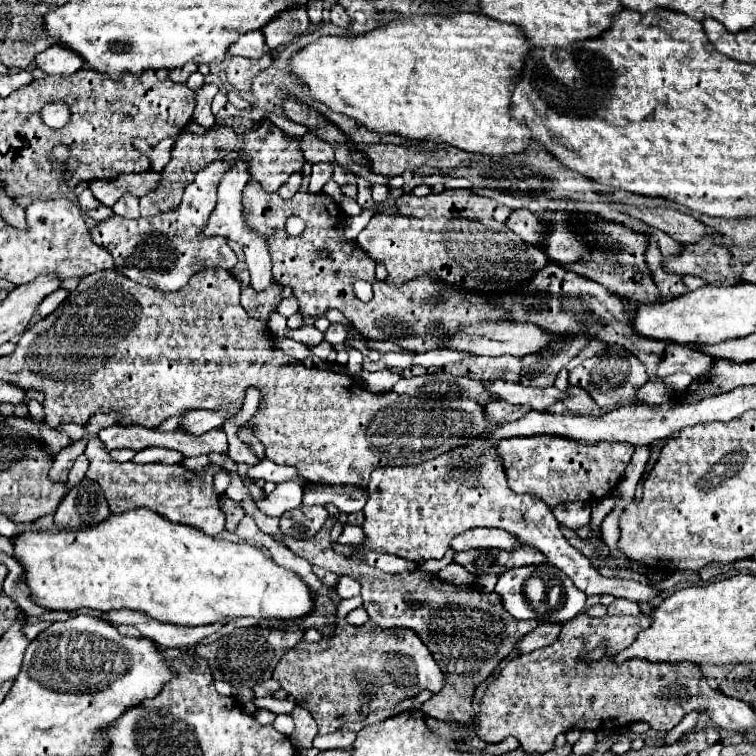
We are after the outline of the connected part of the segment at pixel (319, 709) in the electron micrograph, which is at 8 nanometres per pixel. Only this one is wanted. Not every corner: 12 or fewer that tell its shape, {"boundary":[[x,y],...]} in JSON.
{"boundary":[[338,622],[274,678],[320,732],[446,680],[412,630]]}

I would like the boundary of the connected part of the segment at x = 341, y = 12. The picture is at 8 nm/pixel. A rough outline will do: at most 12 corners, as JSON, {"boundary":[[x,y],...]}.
{"boundary":[[340,4],[332,8],[332,24],[350,28],[350,18]]}

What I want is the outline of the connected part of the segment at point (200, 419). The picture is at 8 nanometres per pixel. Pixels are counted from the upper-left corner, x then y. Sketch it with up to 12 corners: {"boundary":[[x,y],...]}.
{"boundary":[[190,410],[178,428],[202,434],[220,428],[222,414]]}

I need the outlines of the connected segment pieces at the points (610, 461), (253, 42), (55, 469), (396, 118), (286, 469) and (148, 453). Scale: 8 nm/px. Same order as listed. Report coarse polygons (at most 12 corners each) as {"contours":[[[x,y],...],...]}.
{"contours":[[[498,442],[508,486],[548,508],[616,488],[634,446]],[[246,32],[232,44],[230,54],[260,60],[266,54],[264,34]],[[86,440],[64,448],[50,468],[52,482],[66,482],[72,462],[84,452]],[[484,14],[404,18],[292,56],[376,134],[518,154],[532,44]],[[264,458],[248,466],[248,478],[284,482],[296,478],[292,466],[278,466]],[[146,448],[136,452],[136,464],[180,464],[182,454],[170,448]]]}

